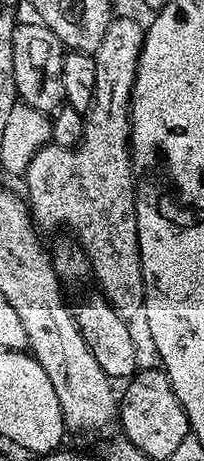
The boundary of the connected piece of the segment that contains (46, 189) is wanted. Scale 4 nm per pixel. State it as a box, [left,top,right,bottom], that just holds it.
[22,16,145,323]

